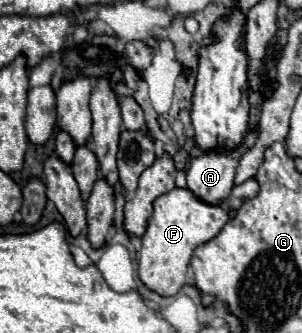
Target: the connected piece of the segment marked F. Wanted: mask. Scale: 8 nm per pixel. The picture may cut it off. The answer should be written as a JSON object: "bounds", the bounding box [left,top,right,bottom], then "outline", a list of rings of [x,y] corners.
{"bounds":[138,178,260,296],"outline":[[[252,178],[240,186],[232,188],[232,194],[226,202],[220,206],[208,206],[194,198],[190,190],[174,188],[172,192],[156,198],[154,202],[154,214],[148,222],[146,234],[142,236],[142,254],[138,264],[138,276],[142,284],[160,294],[160,296],[176,296],[178,290],[186,284],[186,274],[190,266],[190,258],[198,246],[212,240],[228,222],[228,210],[238,210],[248,198],[254,198],[258,194],[260,186]]]}

